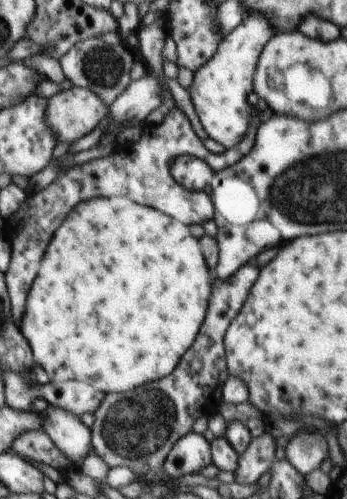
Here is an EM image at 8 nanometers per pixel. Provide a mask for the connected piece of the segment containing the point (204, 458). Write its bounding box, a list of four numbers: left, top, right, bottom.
[161,430,212,479]

